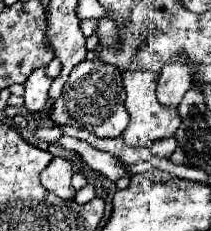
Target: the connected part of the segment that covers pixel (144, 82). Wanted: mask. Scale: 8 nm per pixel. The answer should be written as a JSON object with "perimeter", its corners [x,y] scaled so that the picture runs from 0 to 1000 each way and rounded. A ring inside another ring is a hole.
{"perimeter":[[[583,307],[583,359],[592,359],[592,394],[602,394],[592,463],[621,498],[621,532],[602,541],[602,558],[573,584],[592,602],[592,619],[611,619],[621,636],[649,636],[649,628],[706,636],[754,602],[820,593],[848,550],[848,472],[773,463],[754,446],[744,411],[735,411],[744,316],[725,316],[725,307]]]}

